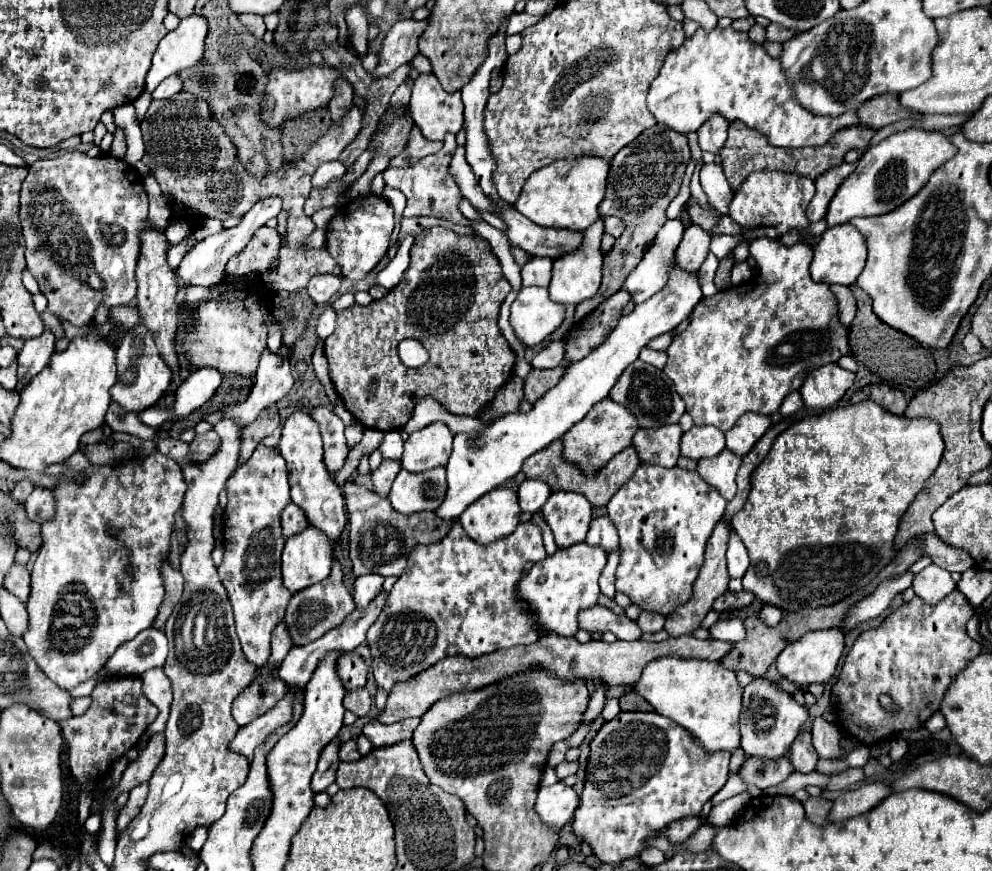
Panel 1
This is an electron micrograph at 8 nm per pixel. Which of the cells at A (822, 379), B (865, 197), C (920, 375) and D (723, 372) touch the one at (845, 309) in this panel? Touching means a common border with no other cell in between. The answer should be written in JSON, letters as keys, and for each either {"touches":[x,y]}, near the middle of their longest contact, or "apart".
{"A":"apart","B":"apart","C":{"touches":[856,305]},"D":{"touches":[836,307]}}

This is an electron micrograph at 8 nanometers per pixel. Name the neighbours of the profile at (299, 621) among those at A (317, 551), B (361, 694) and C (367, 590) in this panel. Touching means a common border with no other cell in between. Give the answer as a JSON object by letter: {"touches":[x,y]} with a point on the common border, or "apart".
{"A":{"touches":[317,582]},"B":"apart","C":{"touches":[354,601]}}

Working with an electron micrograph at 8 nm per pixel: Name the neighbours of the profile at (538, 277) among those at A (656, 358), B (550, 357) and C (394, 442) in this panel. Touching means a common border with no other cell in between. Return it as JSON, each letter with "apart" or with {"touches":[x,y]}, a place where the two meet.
{"A":"apart","B":"apart","C":"apart"}

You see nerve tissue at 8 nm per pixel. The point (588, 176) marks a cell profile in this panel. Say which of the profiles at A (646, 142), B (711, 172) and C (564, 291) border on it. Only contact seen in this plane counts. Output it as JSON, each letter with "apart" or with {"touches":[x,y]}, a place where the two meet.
{"A":{"touches":[605,190]},"B":"apart","C":{"touches":[592,223]}}

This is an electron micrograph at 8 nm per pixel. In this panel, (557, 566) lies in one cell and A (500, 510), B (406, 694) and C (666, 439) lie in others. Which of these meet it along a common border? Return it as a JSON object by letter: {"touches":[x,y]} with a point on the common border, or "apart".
{"A":"apart","B":{"touches":[556,634]},"C":"apart"}

